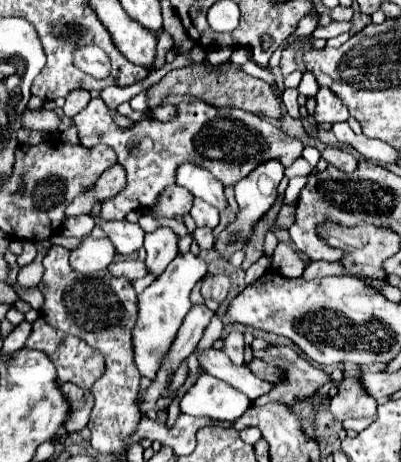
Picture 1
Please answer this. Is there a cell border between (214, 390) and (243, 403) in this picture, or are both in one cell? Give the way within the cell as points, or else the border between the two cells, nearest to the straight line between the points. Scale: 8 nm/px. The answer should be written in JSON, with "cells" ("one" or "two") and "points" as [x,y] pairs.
{"cells":"one","points":[[228,398]]}

